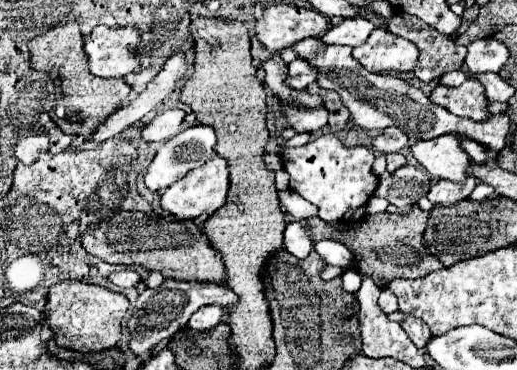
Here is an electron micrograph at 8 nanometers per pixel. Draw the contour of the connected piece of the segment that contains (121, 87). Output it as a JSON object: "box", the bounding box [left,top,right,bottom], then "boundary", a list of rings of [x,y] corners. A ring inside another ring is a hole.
{"box":[27,21,129,137],"boundary":[[[73,21],[63,23],[63,25],[59,25],[59,27],[53,27],[53,29],[49,29],[47,33],[33,37],[33,39],[27,43],[27,47],[29,47],[29,53],[31,53],[31,61],[29,61],[31,69],[35,69],[35,71],[47,71],[49,77],[51,77],[51,81],[57,85],[57,91],[55,91],[55,105],[57,105],[57,109],[63,107],[63,105],[69,105],[69,117],[65,117],[65,127],[67,127],[67,131],[63,131],[63,133],[69,133],[69,131],[71,131],[71,135],[89,137],[89,135],[93,133],[93,127],[97,127],[97,125],[103,123],[111,113],[115,113],[115,111],[119,109],[121,101],[129,95],[129,87],[125,85],[123,79],[103,79],[103,77],[91,75],[91,71],[89,71],[89,67],[87,67],[87,55],[85,55],[85,51],[83,51],[83,39],[81,39],[81,35],[79,35],[77,23],[73,23]]]}

